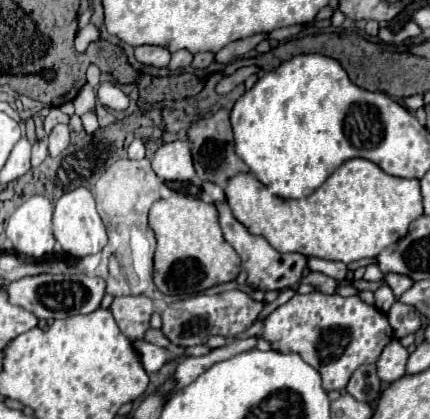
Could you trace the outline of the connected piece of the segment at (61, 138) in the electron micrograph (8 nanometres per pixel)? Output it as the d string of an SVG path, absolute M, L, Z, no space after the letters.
M58 124L54 128L54 132L50 134L50 142L48 142L48 150L50 150L50 156L56 156L64 150L64 146L70 144L70 130L68 126L62 126Z

